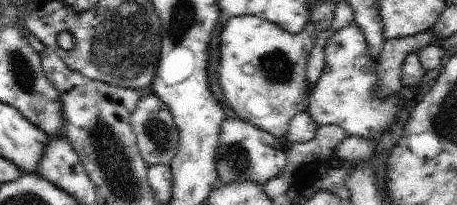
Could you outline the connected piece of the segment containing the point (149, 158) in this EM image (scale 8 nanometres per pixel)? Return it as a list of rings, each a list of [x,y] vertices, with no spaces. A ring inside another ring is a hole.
[[[152,93],[140,99],[131,117],[142,159],[149,166],[170,166],[180,147],[180,131],[166,104]]]

